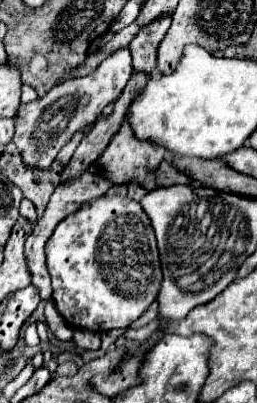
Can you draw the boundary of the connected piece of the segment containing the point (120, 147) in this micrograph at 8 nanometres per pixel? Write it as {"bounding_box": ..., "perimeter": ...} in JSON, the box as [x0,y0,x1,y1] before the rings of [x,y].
{"bounding_box":[97,121,171,189],"perimeter":[[[125,121],[121,125],[119,133],[111,139],[109,147],[97,159],[97,163],[99,163],[99,169],[113,183],[139,183],[145,189],[155,189],[157,183],[155,183],[153,171],[165,157],[171,157],[171,153],[167,149],[161,149],[161,145],[149,145],[149,141],[137,141],[137,137],[133,137],[133,129],[129,129],[129,121]]]}

